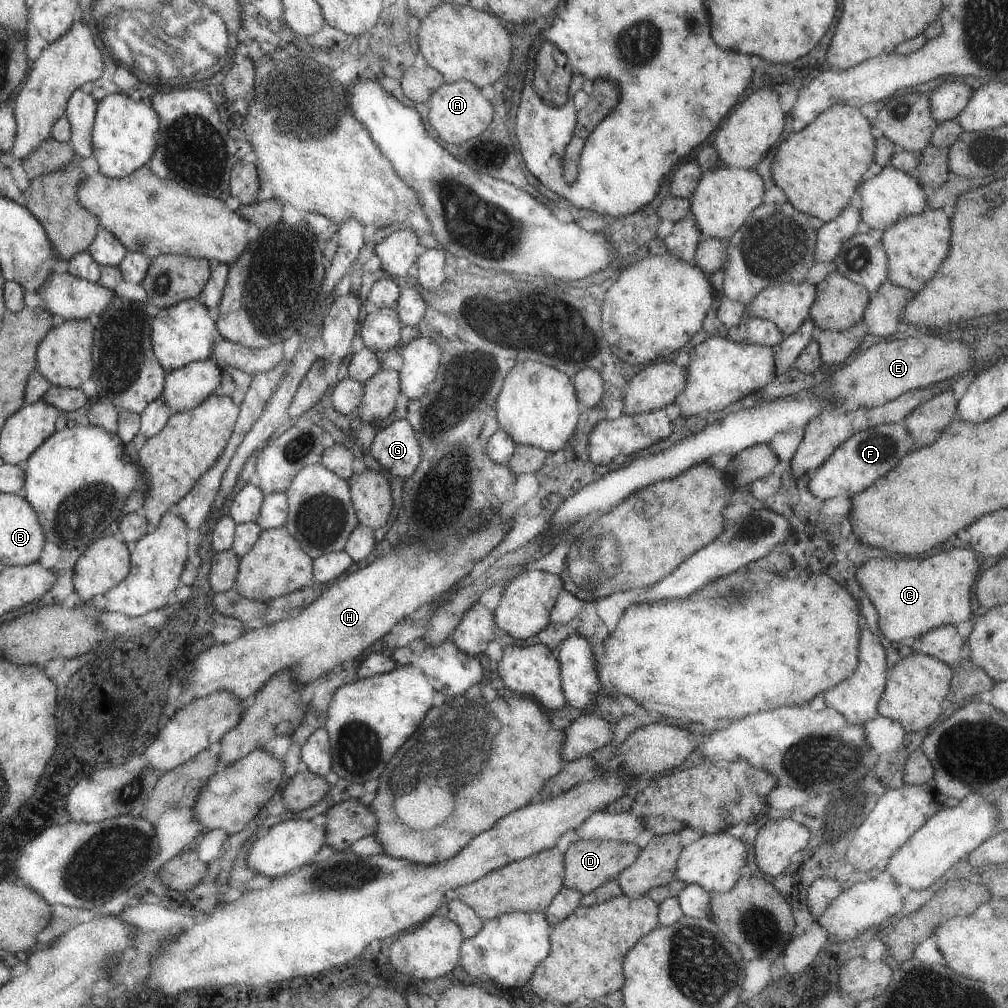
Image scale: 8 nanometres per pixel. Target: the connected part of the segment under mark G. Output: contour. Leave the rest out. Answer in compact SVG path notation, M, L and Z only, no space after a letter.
M395 418L393 422L377 431L367 450L377 461L381 471L390 472L393 476L399 476L399 478L411 476L419 464L419 460L421 460L421 449L416 434L413 432L413 428L409 426L409 422L403 419Z

